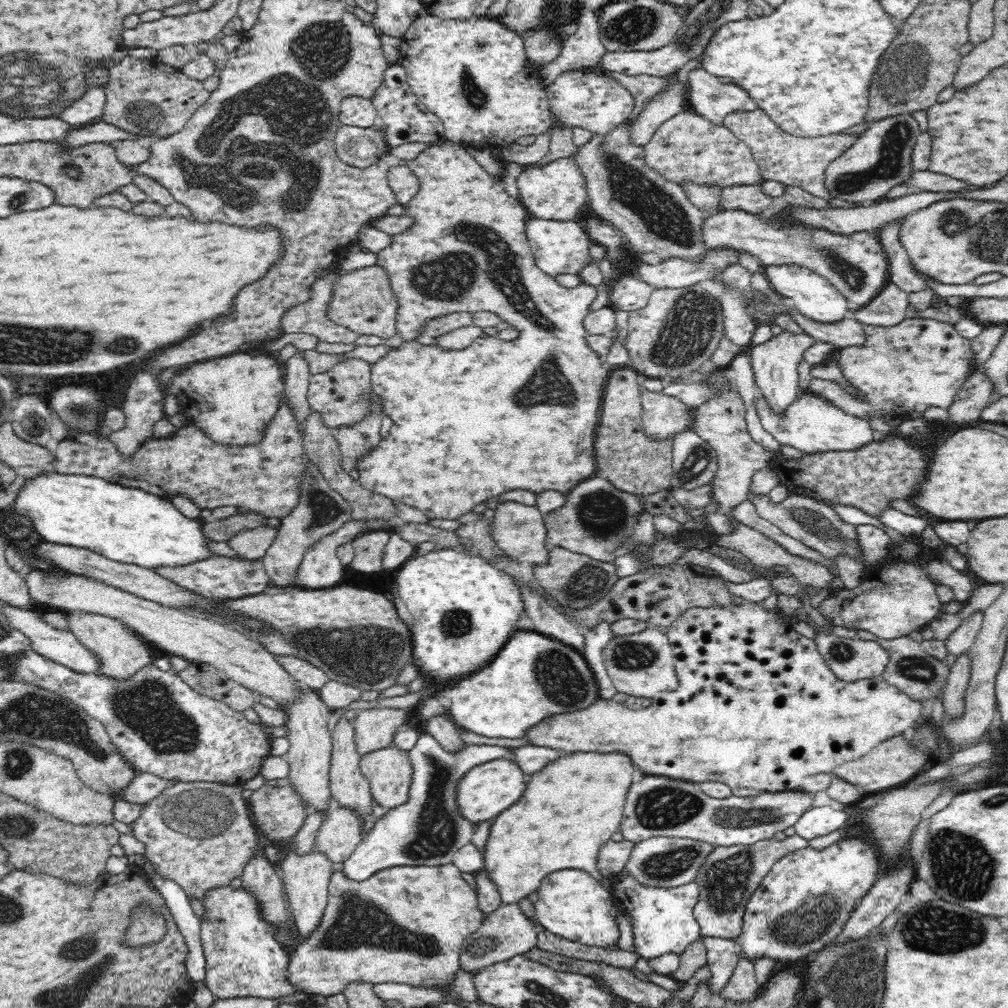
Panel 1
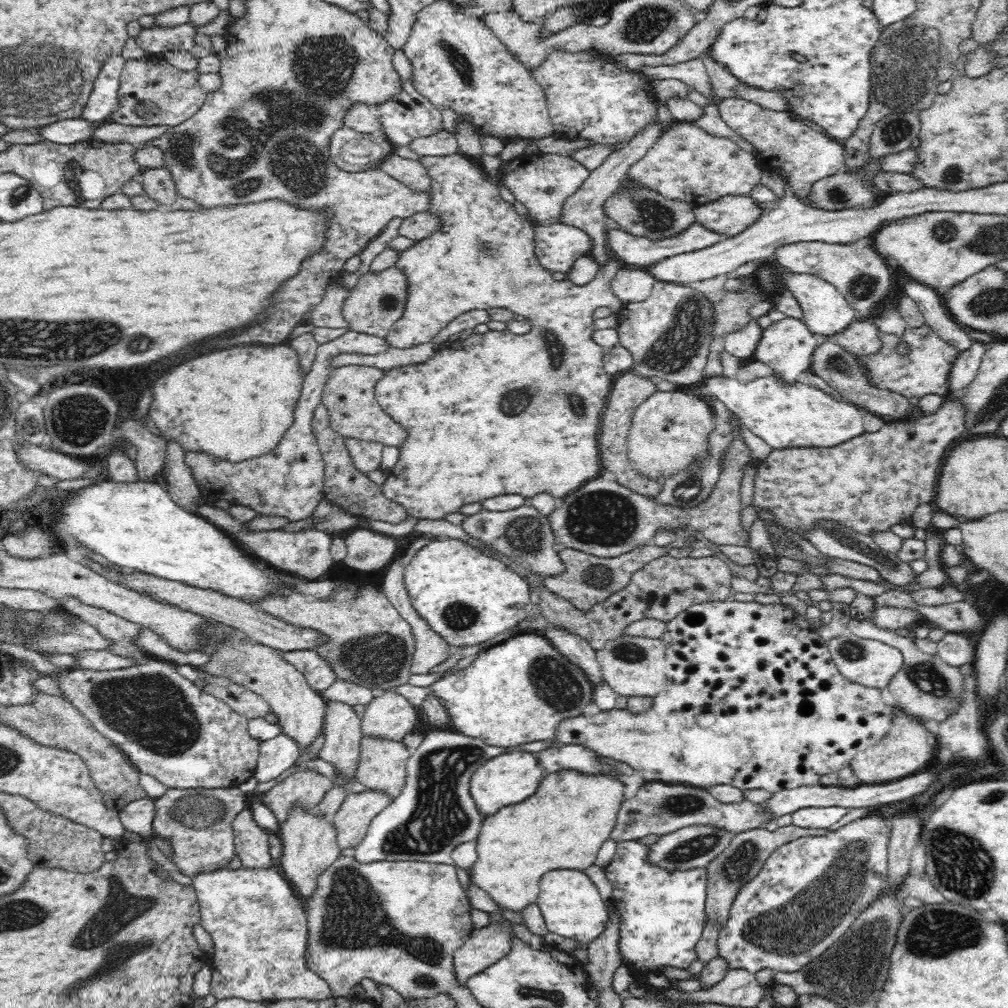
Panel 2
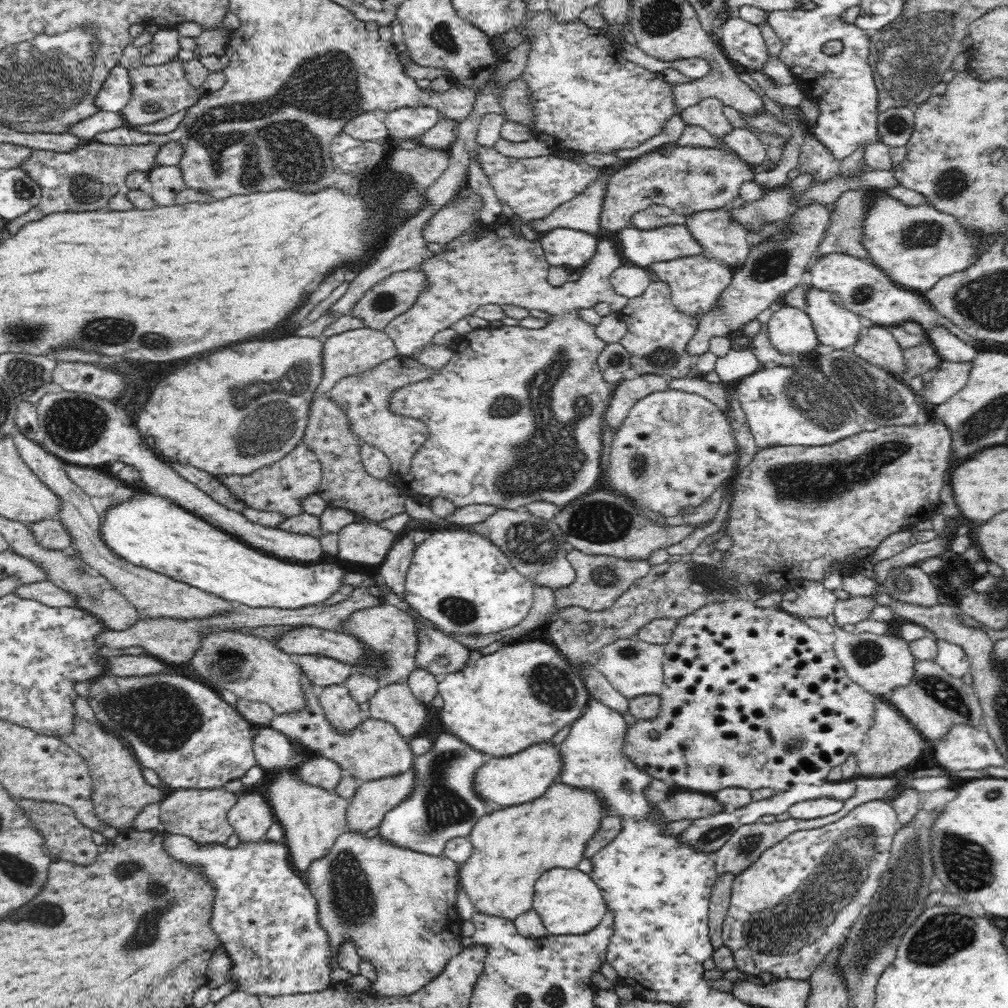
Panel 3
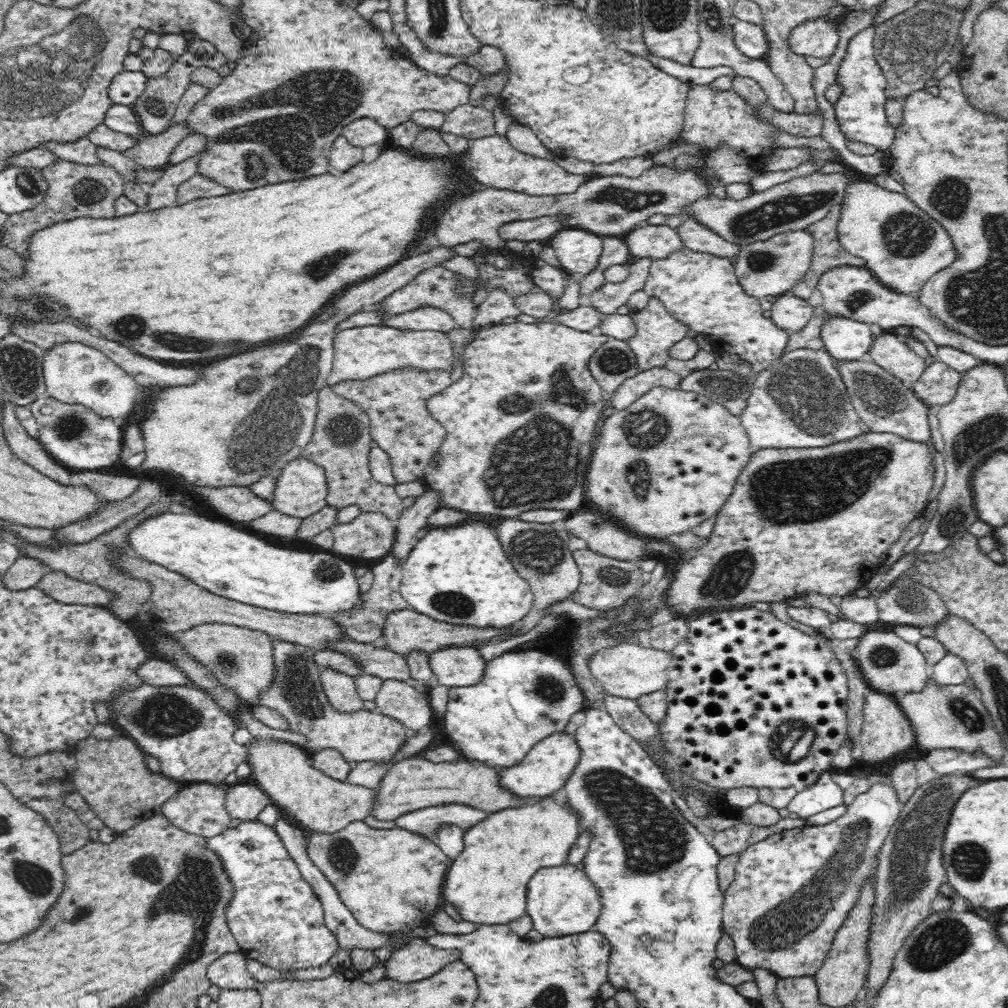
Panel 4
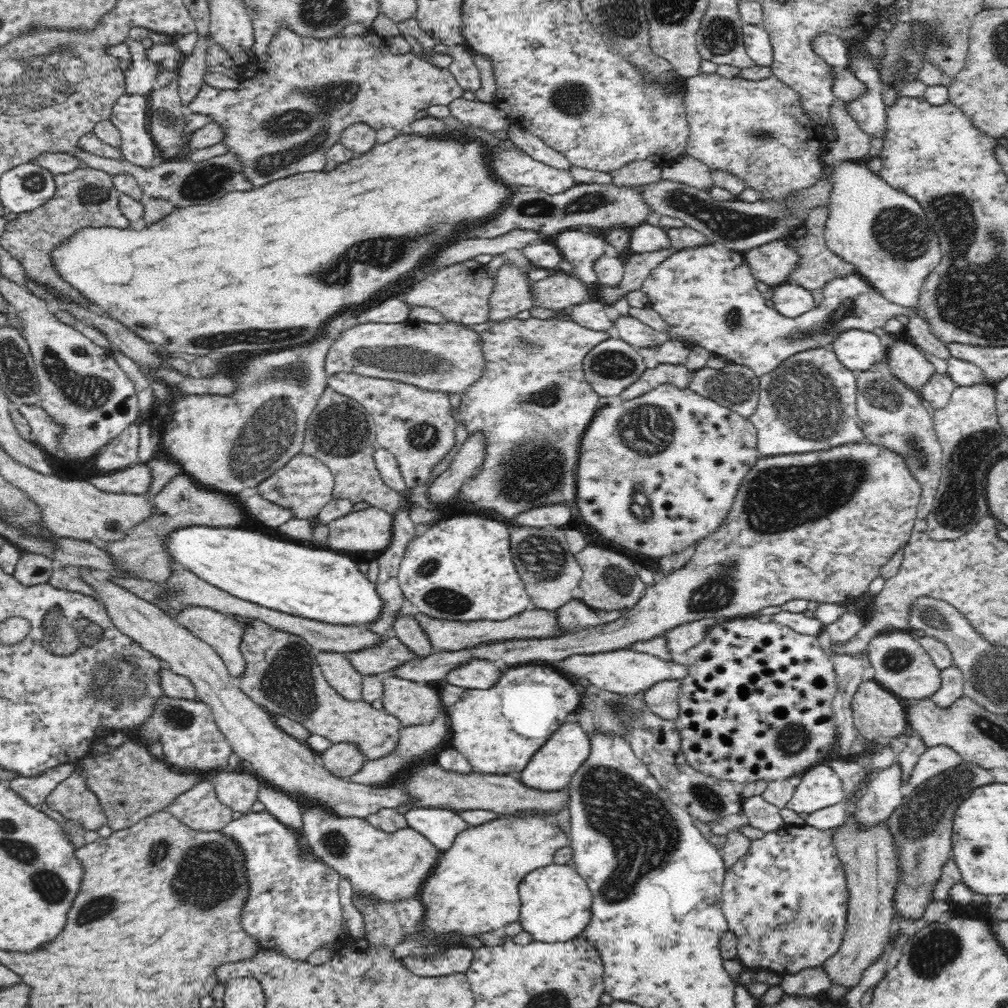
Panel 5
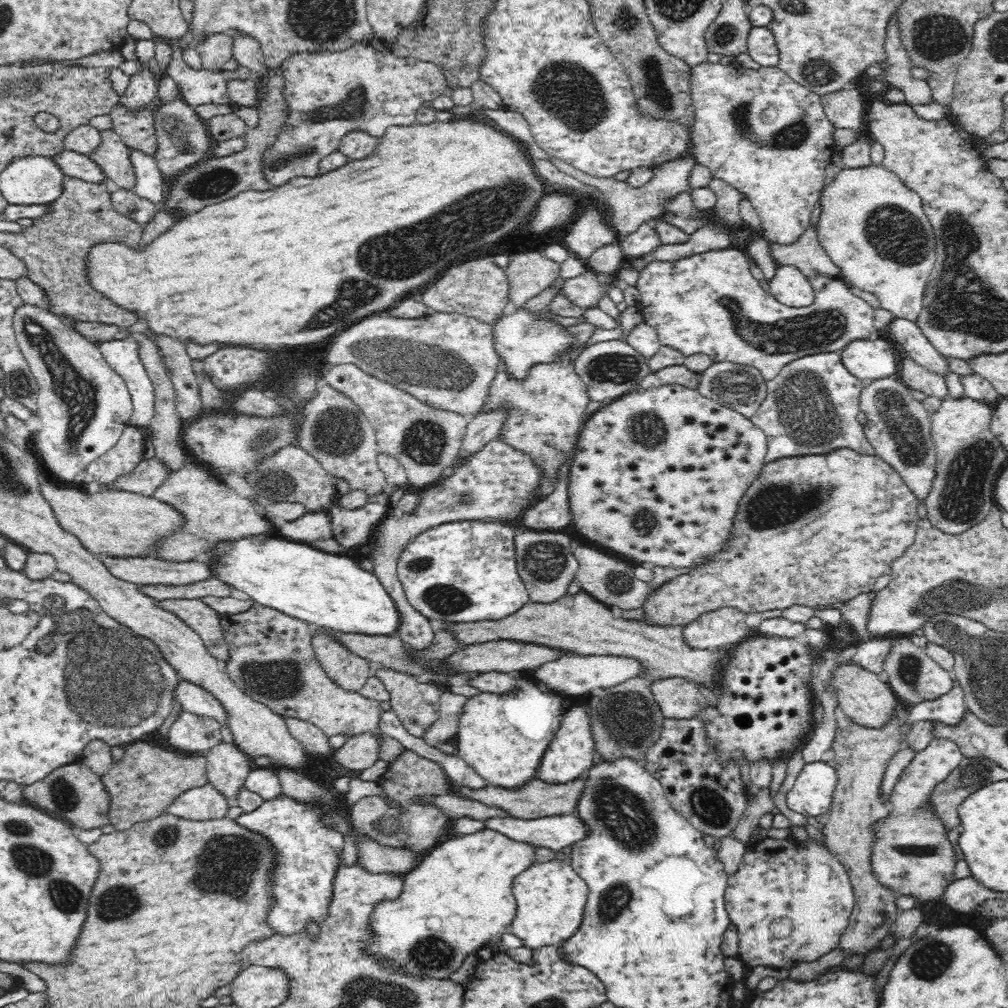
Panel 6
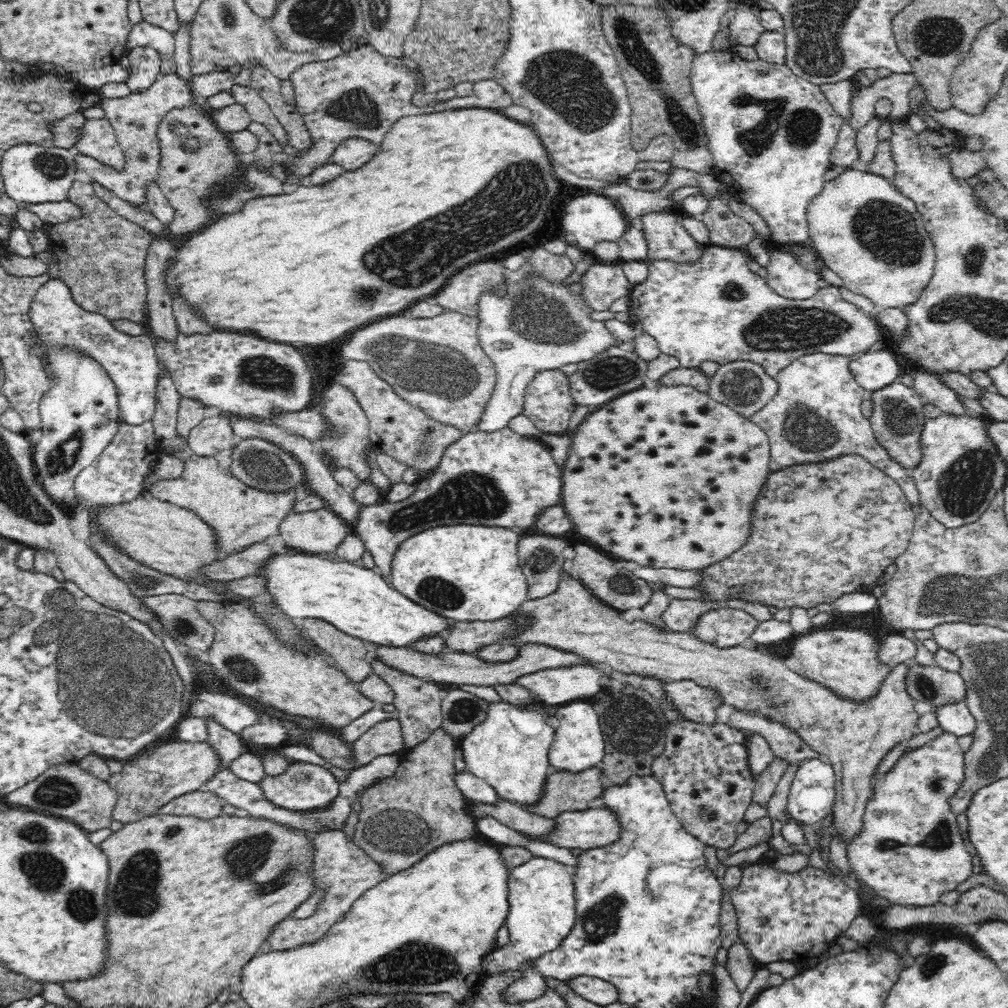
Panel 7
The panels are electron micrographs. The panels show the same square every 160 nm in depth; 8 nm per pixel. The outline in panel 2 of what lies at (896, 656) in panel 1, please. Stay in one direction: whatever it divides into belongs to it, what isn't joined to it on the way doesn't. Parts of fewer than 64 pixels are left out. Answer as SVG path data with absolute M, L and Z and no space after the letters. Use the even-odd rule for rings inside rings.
M853 618L847 626L847 633L863 639L879 640L897 648L902 653L903 664L887 684L900 713L907 712L920 716L920 718L932 718L932 720L941 723L946 720L946 716L958 708L960 694L964 688L964 675L958 671L958 667L946 664L940 660L937 654L931 655L922 652L914 639L900 636L894 631L880 629L870 621L860 621Z

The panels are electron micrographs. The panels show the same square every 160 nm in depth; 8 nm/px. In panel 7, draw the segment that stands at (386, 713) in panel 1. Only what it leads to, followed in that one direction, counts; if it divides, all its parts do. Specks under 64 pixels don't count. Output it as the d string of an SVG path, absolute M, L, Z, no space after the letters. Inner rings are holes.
M373 659L371 670L375 672L394 691L393 704L396 708L396 718L402 731L402 752L411 749L418 743L424 742L436 729L441 728L443 720L440 700L444 697L446 687L434 682L406 674Z

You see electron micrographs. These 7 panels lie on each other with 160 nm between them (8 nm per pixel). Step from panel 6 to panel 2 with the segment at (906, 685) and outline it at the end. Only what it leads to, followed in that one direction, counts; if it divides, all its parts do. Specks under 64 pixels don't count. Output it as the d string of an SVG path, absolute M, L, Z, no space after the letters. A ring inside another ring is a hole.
M849 633L826 641L828 651L836 668L849 681L867 685L870 688L884 688L903 664L902 653L879 640L863 639Z

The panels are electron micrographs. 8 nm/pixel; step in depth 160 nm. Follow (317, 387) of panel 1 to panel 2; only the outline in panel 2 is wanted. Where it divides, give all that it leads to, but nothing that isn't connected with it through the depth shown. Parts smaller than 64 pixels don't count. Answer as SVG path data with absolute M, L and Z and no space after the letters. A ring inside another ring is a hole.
M348 364L335 368L328 374L320 404L328 411L331 428L339 432L343 437L360 438L379 442L384 446L400 446L406 440L406 431L397 424L375 398L375 384L380 380L382 371L372 366L362 364Z

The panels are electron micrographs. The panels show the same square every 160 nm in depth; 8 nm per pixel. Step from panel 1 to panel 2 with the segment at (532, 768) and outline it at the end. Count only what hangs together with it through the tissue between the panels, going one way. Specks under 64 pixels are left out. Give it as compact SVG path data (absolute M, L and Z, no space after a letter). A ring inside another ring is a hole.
M565 744L560 748L548 747L534 753L534 756L545 773L565 769L588 775L610 772L610 766L606 762L600 762L598 754L580 745Z

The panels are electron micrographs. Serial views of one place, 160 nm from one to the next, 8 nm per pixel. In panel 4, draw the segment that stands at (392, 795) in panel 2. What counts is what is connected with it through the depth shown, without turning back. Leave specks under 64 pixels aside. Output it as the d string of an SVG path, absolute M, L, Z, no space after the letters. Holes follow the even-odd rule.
M286 641L273 643L275 683L263 692L259 704L277 710L286 719L288 730L305 738L301 748L310 754L334 749L352 765L360 762L390 764L403 747L409 729L398 720L376 711L365 709L353 713L336 711L324 694L320 680L321 670L312 659L315 651L312 647Z

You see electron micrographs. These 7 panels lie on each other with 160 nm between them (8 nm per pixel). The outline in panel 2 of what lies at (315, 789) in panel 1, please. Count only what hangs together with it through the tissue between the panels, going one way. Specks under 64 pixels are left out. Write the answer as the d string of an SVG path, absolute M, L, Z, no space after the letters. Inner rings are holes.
M240 636L240 640L222 645L211 656L210 662L200 667L203 673L223 676L263 696L271 712L277 716L282 732L298 743L300 753L309 749L323 733L326 700L308 684L300 671L274 653L273 648Z

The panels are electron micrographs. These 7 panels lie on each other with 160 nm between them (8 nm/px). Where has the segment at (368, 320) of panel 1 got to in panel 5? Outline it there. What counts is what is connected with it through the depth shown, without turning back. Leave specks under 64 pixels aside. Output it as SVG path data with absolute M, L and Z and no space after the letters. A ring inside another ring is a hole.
M474 259L438 269L428 275L419 277L417 283L403 294L409 306L424 306L435 309L446 319L463 325L483 324L489 320L489 299L495 286L490 280L485 265Z

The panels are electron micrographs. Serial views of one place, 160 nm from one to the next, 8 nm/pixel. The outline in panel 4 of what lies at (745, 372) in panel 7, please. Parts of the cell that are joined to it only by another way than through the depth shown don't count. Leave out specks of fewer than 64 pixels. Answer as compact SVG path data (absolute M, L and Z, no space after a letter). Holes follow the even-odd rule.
M704 369L684 371L679 388L686 392L697 392L724 405L732 415L741 415L746 398L750 396L750 388L746 379L732 371Z

